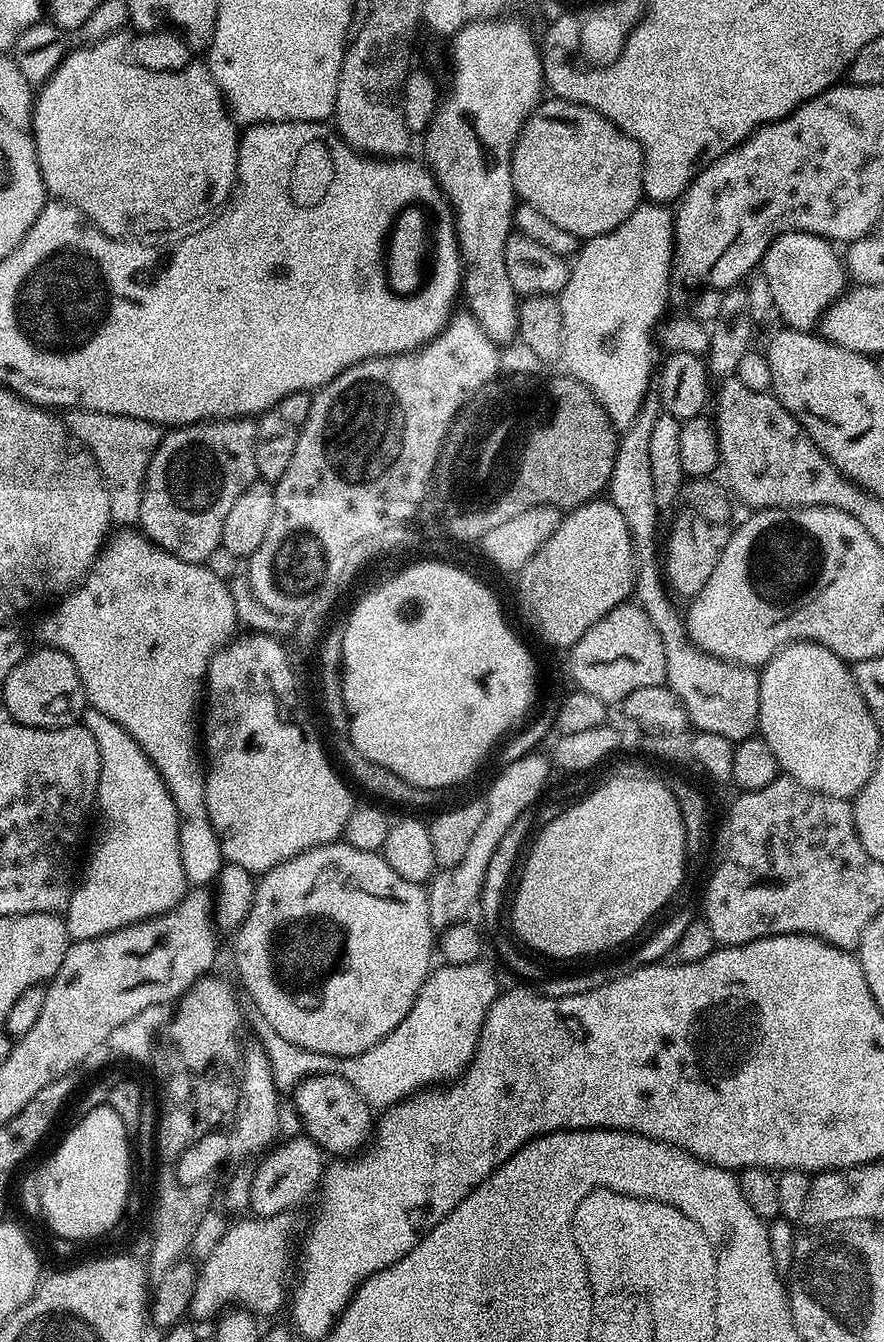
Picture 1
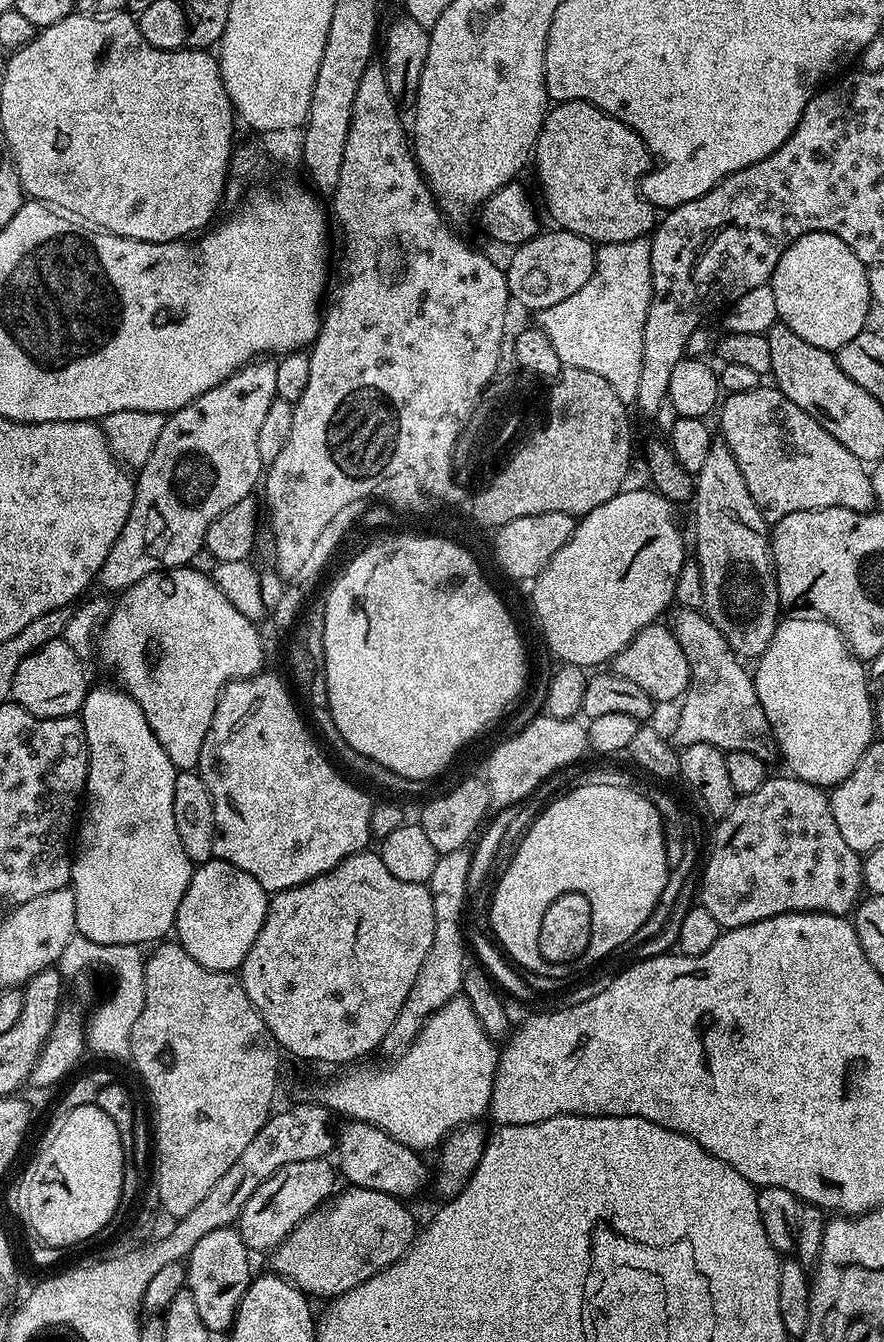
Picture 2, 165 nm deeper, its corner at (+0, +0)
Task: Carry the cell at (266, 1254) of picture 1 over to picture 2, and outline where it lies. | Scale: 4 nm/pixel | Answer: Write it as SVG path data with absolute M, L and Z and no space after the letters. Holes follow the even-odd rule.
M355 1186L347 1187L346 1190L308 1215L304 1223L295 1228L270 1253L271 1271L277 1276L291 1280L305 1295L314 1298L322 1296L330 1300L349 1292L354 1286L369 1280L374 1274L400 1260L415 1243L418 1227L416 1228L411 1212L399 1197L386 1195L384 1191Z

